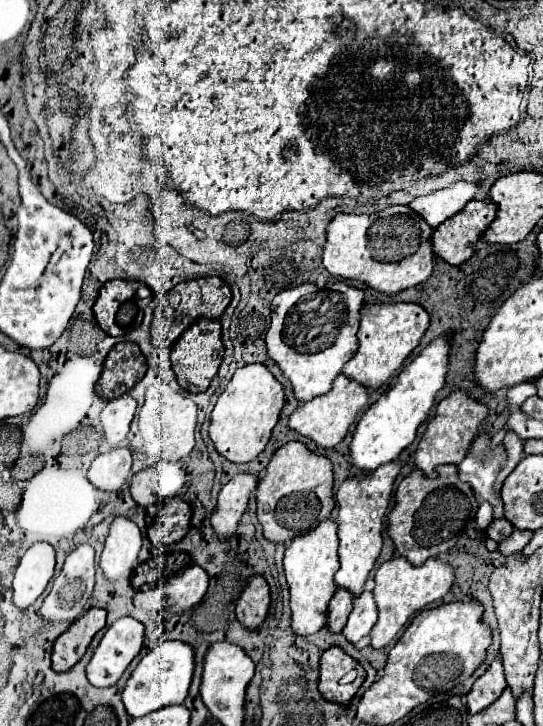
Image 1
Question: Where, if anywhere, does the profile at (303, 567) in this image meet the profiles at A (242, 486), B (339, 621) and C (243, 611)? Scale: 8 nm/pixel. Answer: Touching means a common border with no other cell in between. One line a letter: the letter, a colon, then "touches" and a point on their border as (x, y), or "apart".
A: apart
B: touches (328, 606)
C: apart

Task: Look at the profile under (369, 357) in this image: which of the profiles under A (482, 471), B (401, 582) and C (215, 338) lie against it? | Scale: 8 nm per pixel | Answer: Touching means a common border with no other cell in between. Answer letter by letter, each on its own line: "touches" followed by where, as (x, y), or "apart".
A: apart
B: apart
C: apart

